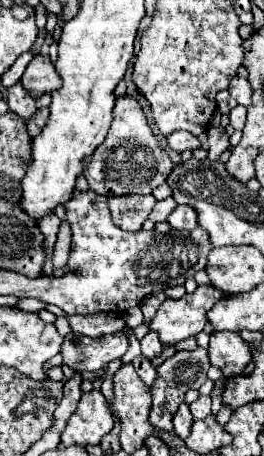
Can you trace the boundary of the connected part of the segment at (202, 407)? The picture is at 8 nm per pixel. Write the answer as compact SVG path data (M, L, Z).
M199 395L199 399L195 403L189 405L191 407L191 415L195 419L203 419L211 413L211 397L205 397L205 395Z

